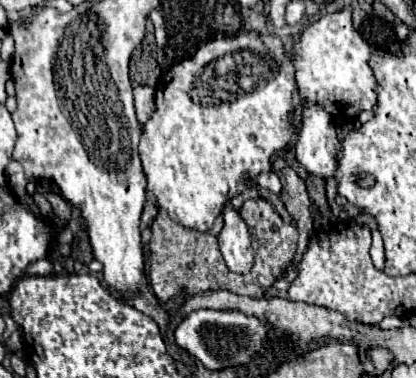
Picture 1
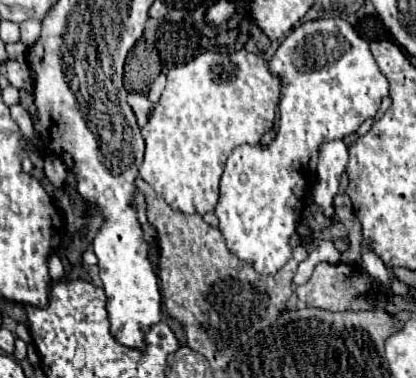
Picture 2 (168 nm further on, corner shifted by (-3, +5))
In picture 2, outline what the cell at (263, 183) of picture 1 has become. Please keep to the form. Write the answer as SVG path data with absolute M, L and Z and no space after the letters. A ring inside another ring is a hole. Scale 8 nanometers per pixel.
M315 19L295 27L271 57L269 73L281 79L279 131L269 145L241 145L231 153L221 175L219 201L215 207L219 231L227 241L227 249L237 259L251 263L255 271L263 275L275 275L291 259L289 239L297 231L305 197L317 179L319 147L325 141L343 139L345 135L355 133L365 119L377 115L383 97L389 95L389 83L381 75L369 51L369 43L343 19Z

